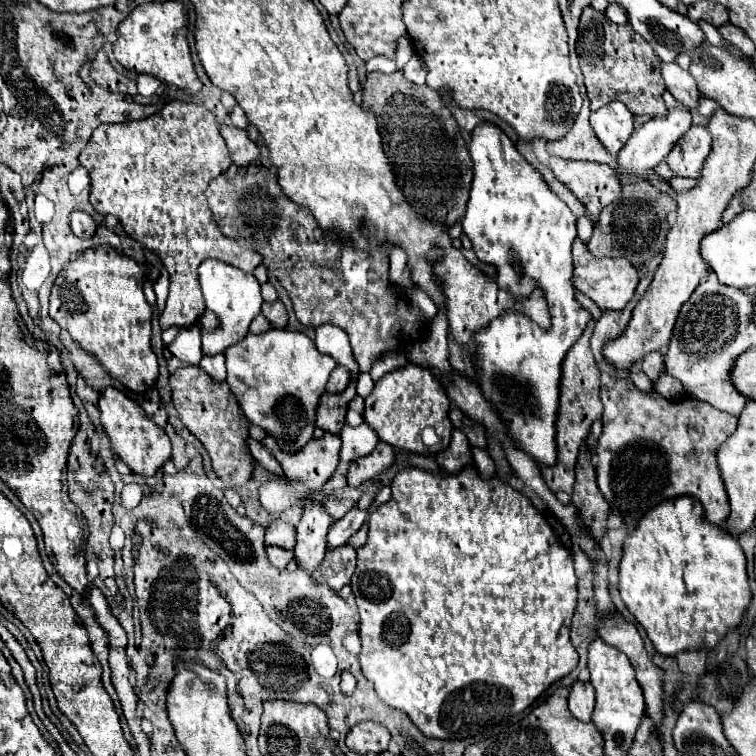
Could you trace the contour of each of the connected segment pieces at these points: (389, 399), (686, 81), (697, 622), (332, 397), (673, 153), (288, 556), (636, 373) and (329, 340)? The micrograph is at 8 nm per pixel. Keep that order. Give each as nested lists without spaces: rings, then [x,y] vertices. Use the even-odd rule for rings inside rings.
[[[406,364],[404,368],[396,368],[388,374],[384,374],[376,384],[374,390],[366,396],[366,412],[364,420],[374,426],[382,442],[388,442],[394,448],[410,450],[416,454],[432,454],[432,448],[424,446],[420,432],[426,426],[434,426],[438,430],[438,436],[442,438],[442,448],[448,448],[450,434],[452,434],[452,422],[448,418],[450,398],[440,382],[440,378],[418,364]]]
[[[662,64],[662,76],[666,80],[666,88],[670,90],[670,94],[682,102],[686,108],[694,110],[698,108],[698,100],[700,100],[700,92],[696,86],[696,80],[690,76],[688,70],[680,68],[678,64]]]
[[[690,496],[666,500],[650,508],[624,540],[624,556],[620,562],[620,596],[630,614],[646,630],[654,648],[664,656],[674,656],[692,648],[712,650],[724,638],[728,628],[740,624],[752,600],[746,576],[746,556],[738,540],[724,528],[710,524],[702,510],[702,504]]]
[[[354,384],[348,386],[348,392],[342,394],[328,394],[324,392],[318,400],[318,410],[316,410],[316,426],[338,434],[342,430],[342,426],[346,424],[346,404],[354,398],[356,388]]]
[[[692,126],[668,152],[664,162],[672,168],[676,176],[698,178],[702,170],[702,162],[710,154],[710,132],[702,126]]]
[[[268,546],[268,560],[272,566],[276,566],[278,570],[284,570],[288,566],[288,562],[292,560],[292,552],[290,550],[284,550],[284,548],[278,548],[278,546]]]
[[[632,370],[632,372],[630,372],[630,378],[632,378],[632,382],[634,382],[636,388],[640,388],[640,390],[644,390],[644,392],[652,390],[652,380],[650,380],[642,370]]]
[[[322,324],[316,328],[316,348],[322,354],[328,354],[336,360],[336,364],[344,366],[350,374],[350,380],[354,382],[360,374],[360,368],[352,356],[352,348],[350,348],[350,340],[346,336],[346,332],[334,324]]]

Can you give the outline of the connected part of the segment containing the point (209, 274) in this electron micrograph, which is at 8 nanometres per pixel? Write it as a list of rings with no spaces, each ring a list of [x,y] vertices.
[[[204,260],[198,268],[198,276],[206,308],[218,316],[218,328],[214,332],[202,332],[202,352],[206,356],[222,354],[228,346],[240,342],[248,334],[250,322],[260,314],[260,306],[264,302],[260,284],[254,274],[246,274],[220,260]]]

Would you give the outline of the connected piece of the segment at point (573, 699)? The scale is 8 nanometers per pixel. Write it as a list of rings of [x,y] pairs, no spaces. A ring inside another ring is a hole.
[[[576,680],[570,688],[570,698],[568,698],[568,708],[570,712],[582,720],[582,722],[592,722],[592,710],[594,710],[594,688],[590,682],[580,682]]]

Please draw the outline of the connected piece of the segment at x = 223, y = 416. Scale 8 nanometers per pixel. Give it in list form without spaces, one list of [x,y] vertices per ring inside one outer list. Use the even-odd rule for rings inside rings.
[[[198,366],[178,368],[170,376],[172,402],[184,422],[184,426],[202,442],[212,460],[212,470],[230,488],[238,488],[252,478],[254,458],[248,450],[248,420],[244,418],[230,386],[226,382],[216,382]]]

